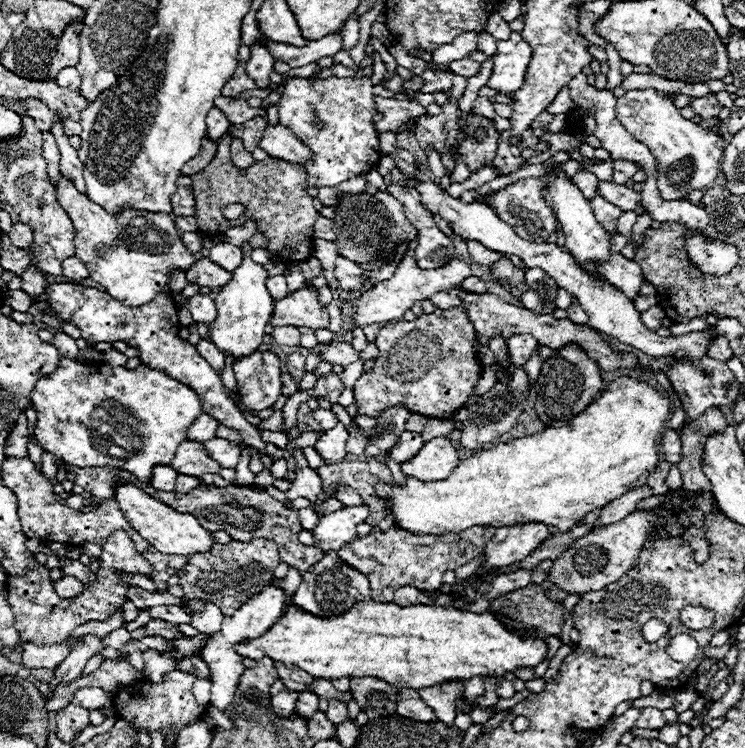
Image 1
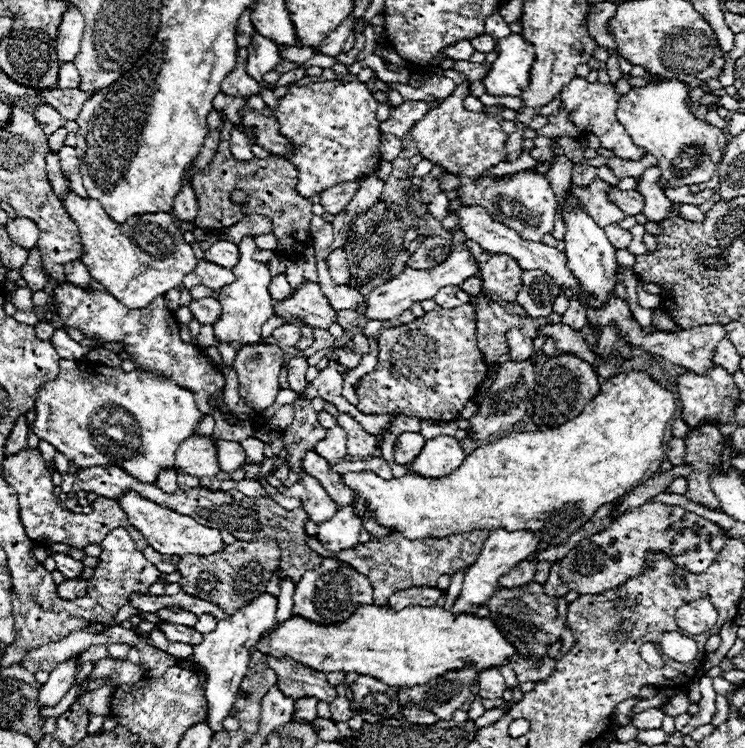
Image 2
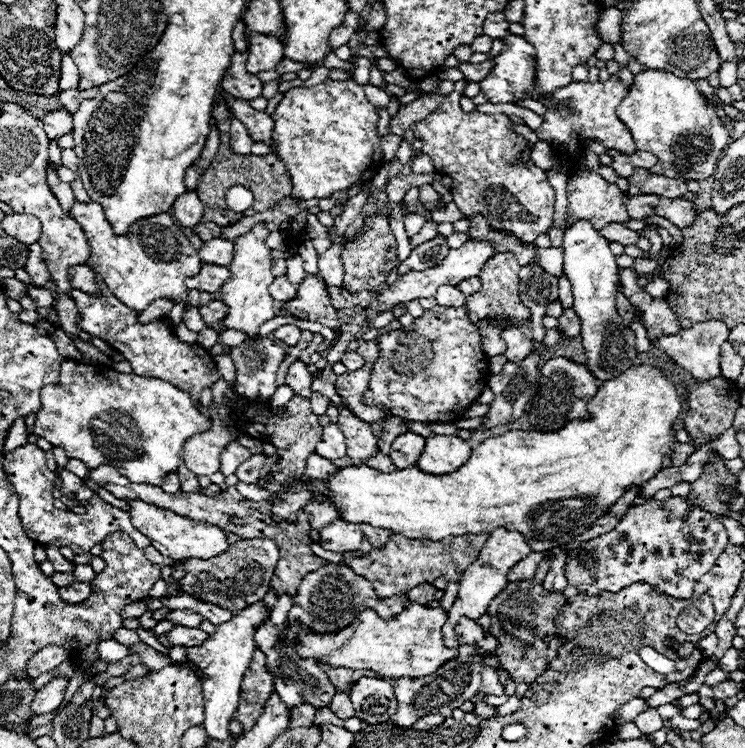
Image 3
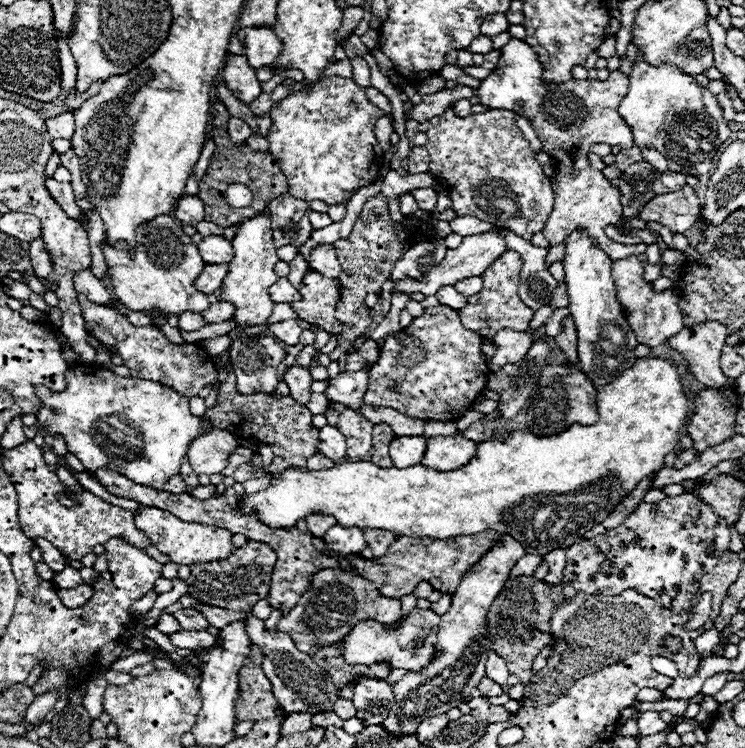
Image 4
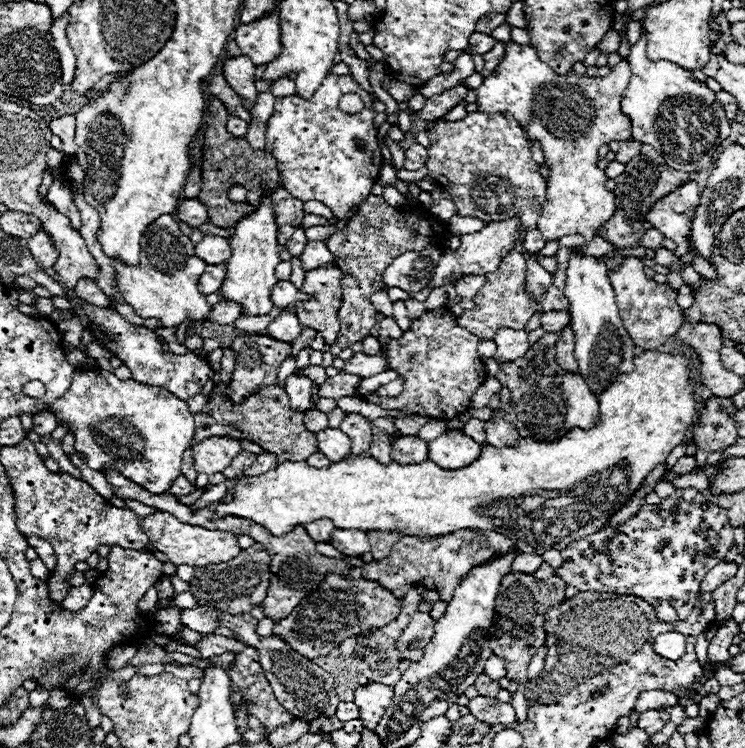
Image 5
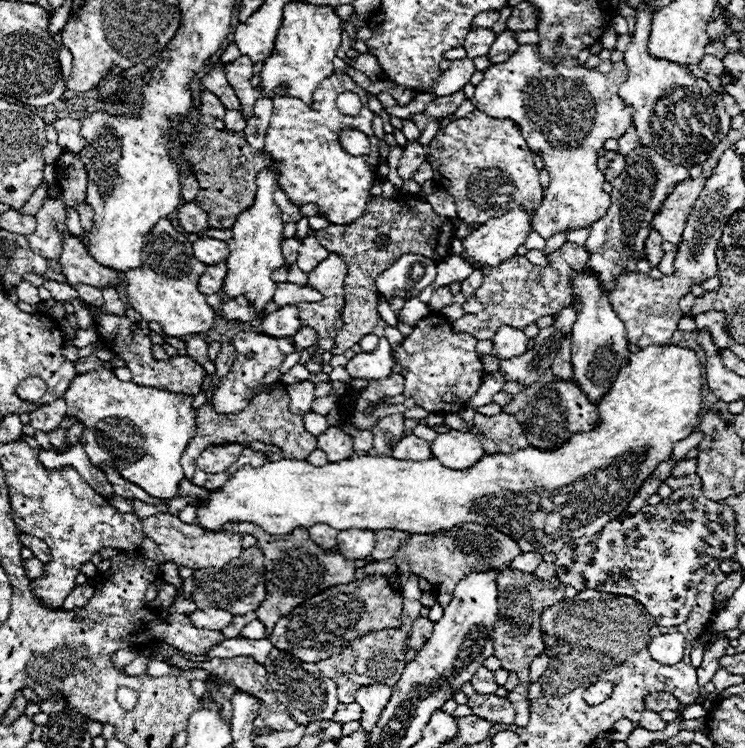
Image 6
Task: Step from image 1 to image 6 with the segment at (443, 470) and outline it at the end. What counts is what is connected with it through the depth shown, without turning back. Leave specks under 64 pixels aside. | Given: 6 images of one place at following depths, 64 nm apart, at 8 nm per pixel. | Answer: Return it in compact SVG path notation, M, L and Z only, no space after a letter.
M450 430L438 434L436 440L430 444L432 458L440 460L446 468L464 470L476 464L484 456L484 448L480 440L470 432Z

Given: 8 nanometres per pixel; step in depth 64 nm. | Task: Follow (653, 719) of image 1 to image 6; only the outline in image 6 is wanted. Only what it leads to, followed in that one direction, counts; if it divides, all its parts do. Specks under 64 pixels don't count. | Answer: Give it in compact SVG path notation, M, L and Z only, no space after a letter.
M644 710L638 726L640 726L640 728L646 728L646 730L652 730L652 732L658 732L658 730L664 730L664 728L666 728L666 722L660 718L658 712L654 712L654 710Z

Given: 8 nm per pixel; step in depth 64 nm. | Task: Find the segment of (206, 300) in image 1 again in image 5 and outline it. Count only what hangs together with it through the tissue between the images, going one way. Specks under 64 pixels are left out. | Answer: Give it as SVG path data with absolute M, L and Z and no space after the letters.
M218 302L208 314L208 320L214 324L232 324L236 318L240 318L240 304L234 302Z

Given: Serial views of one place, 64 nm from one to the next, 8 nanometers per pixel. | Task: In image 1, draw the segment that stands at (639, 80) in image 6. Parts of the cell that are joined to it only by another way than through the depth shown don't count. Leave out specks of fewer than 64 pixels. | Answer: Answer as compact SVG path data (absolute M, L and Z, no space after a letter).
M628 90L622 98L618 98L616 116L636 140L642 140L650 148L652 156L656 158L660 172L656 186L660 196L664 200L684 200L690 196L688 190L712 188L712 182L720 172L726 142L722 136L706 132L692 120L682 118L672 100L664 96L664 92L656 90Z

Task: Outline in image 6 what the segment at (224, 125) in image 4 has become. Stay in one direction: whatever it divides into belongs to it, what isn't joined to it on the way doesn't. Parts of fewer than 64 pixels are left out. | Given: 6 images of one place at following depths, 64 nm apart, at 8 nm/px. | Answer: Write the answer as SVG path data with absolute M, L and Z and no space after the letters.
M204 90L200 94L200 106L198 106L198 110L204 110L204 112L200 112L200 120L196 122L196 126L186 132L188 134L188 142L184 144L182 158L190 162L190 168L192 168L192 172L196 174L196 178L200 182L200 192L198 192L196 202L208 212L210 226L212 228L232 228L236 224L238 214L242 214L244 210L248 210L254 204L254 196L256 196L256 174L262 172L264 168L272 166L272 156L266 154L266 152L262 152L262 150L254 152L254 148L250 148L250 144L246 142L244 132L228 132L224 128L224 112L226 112L226 108L222 106L222 102L212 92Z

